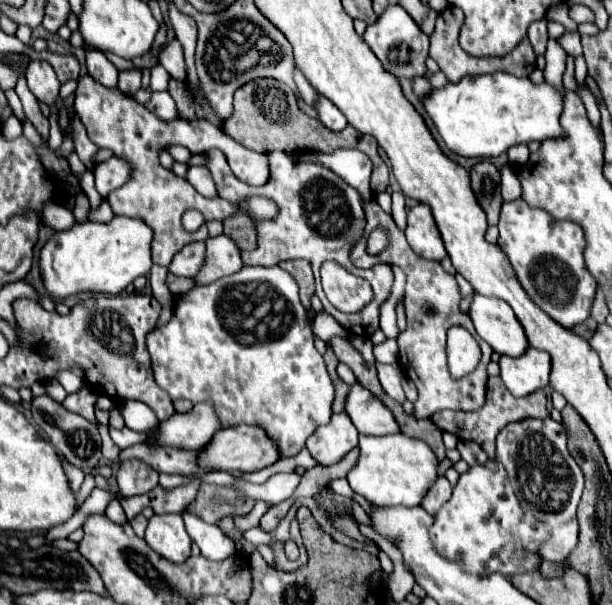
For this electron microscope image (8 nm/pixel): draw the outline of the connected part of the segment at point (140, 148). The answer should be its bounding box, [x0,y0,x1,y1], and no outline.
[74,76,278,266]

